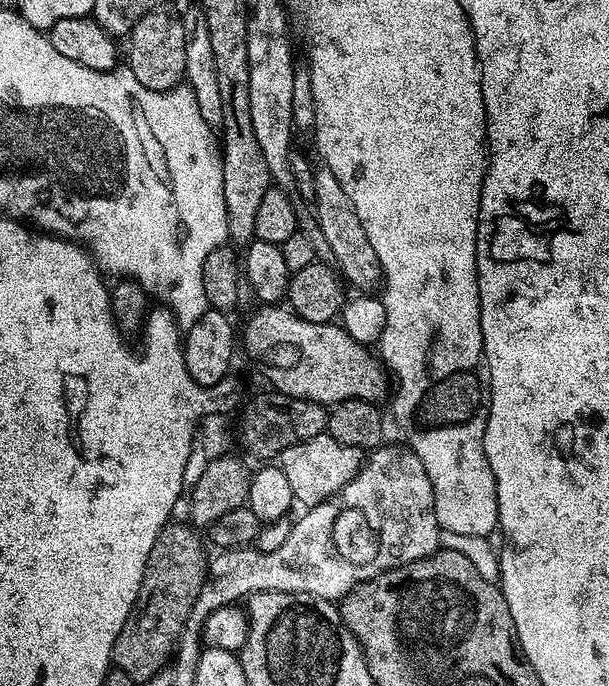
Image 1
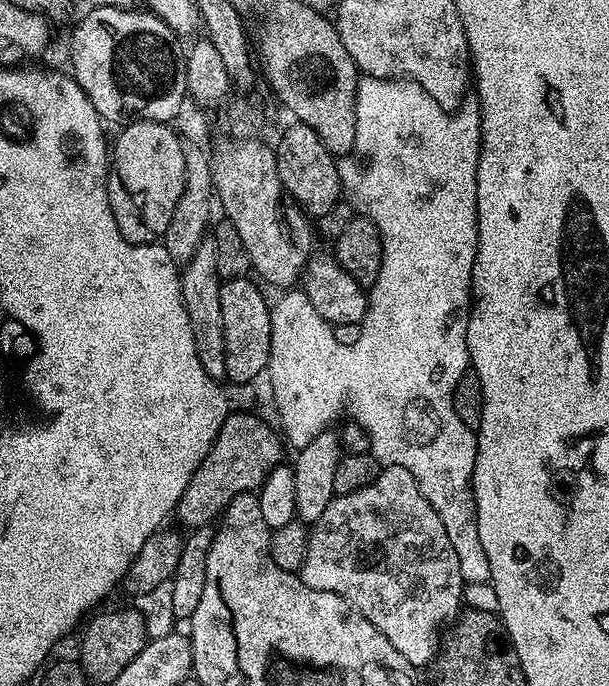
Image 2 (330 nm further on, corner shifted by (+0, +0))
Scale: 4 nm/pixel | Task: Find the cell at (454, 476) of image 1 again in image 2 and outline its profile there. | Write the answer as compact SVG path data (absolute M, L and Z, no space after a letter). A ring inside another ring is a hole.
M364 76L356 85L356 133L354 134L354 146L347 156L341 156L338 160L340 169L340 187L346 193L347 199L363 215L374 222L380 231L382 242L382 266L376 281L370 286L368 292L368 312L362 321L361 337L358 342L348 346L348 352L336 352L336 356L320 356L320 360L312 360L312 364L304 364L304 352L308 352L308 308L304 304L296 304L296 308L288 308L284 312L284 297L277 295L271 301L270 306L280 312L280 328L276 328L276 352L270 350L270 362L266 373L266 380L272 383L272 400L276 403L276 412L280 415L279 431L283 439L293 449L299 450L310 446L318 434L322 434L331 424L332 419L339 414L343 408L348 412L353 421L361 424L372 442L374 455L379 460L400 460L403 464L412 464L416 468L414 478L422 490L422 494L434 506L434 510L442 520L448 520L446 528L452 528L450 540L456 540L454 554L458 554L458 570L462 570L462 578L469 584L489 583L490 562L486 559L486 550L482 550L482 541L478 539L478 526L476 525L476 499L474 494L468 496L468 484L472 481L476 455L472 447L476 445L476 432L462 422L462 418L452 416L454 402L448 404L448 392L454 394L452 380L456 376L462 378L469 371L470 361L468 359L468 347L466 346L466 330L468 329L468 313L472 311L472 271L476 261L478 250L478 226L476 225L476 203L478 202L478 186L476 175L478 174L478 162L480 161L480 102L476 98L465 99L459 108L451 112L447 108L438 106L438 102L422 90L413 80L379 80L373 76ZM284 316L300 316L300 320L284 320ZM416 424L432 424L432 428L416 428Z

